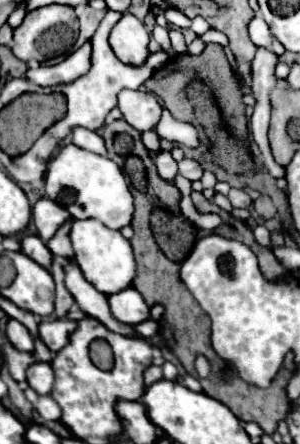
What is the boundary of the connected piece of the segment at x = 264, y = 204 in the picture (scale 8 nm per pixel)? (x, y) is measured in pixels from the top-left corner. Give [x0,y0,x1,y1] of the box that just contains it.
[253,195,277,219]

